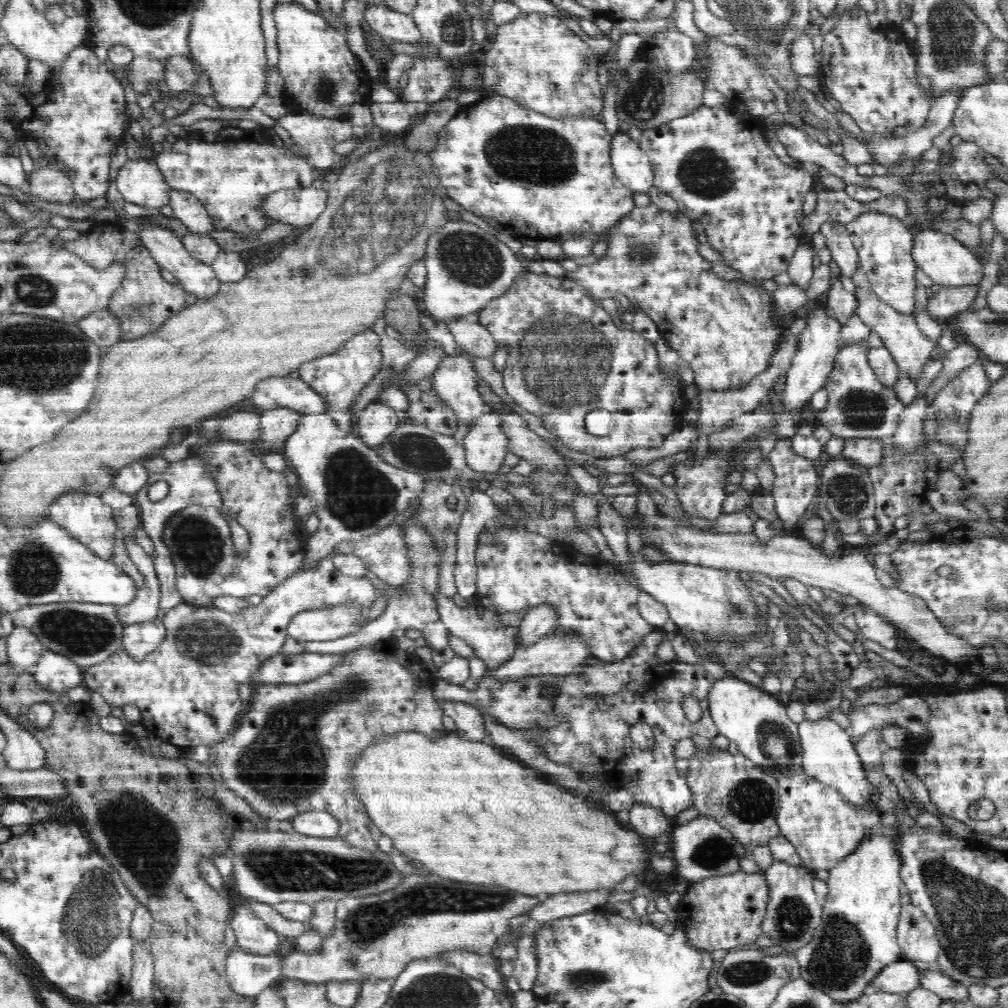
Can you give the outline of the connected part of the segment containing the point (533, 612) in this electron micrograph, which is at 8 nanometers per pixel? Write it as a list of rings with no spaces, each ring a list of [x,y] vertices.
[[[554,605],[527,610],[518,626],[518,649],[523,646],[532,646],[545,635],[551,634],[556,628],[556,620],[558,620],[558,611],[554,609]]]

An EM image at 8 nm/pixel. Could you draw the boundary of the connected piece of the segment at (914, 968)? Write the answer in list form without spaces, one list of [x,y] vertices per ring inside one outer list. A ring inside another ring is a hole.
[[[901,958],[882,968],[869,985],[880,992],[909,993],[920,986],[919,972],[922,968],[928,969],[929,966]]]

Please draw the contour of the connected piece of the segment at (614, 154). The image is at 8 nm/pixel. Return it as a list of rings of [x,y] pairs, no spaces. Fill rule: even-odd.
[[[620,128],[612,140],[610,159],[616,177],[636,193],[648,193],[654,184],[654,172],[649,157],[640,149],[626,133]]]

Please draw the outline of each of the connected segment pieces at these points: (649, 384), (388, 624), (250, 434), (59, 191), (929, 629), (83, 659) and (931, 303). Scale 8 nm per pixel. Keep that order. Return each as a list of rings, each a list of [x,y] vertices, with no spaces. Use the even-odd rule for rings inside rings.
[[[526,270],[520,274],[520,278],[514,282],[512,288],[510,288],[504,296],[496,298],[486,305],[484,309],[477,312],[478,316],[475,319],[492,334],[494,340],[497,342],[497,348],[508,346],[508,358],[502,372],[506,394],[514,399],[514,402],[517,403],[518,406],[522,406],[522,410],[527,410],[530,414],[535,414],[538,418],[541,418],[546,430],[548,430],[550,434],[554,434],[556,438],[560,439],[560,442],[570,450],[583,452],[594,458],[609,459],[613,456],[624,456],[624,454],[628,454],[632,448],[660,448],[666,440],[666,437],[675,431],[674,420],[678,420],[688,407],[684,390],[680,389],[680,386],[677,386],[677,380],[675,380],[675,378],[663,376],[659,371],[656,347],[648,341],[648,339],[644,339],[640,333],[634,331],[634,329],[618,329],[616,325],[614,325],[610,315],[608,315],[608,312],[606,312],[602,305],[594,303],[592,299],[590,299],[590,296],[592,296],[591,292],[582,288],[572,278],[566,276],[556,278],[556,276],[550,276],[547,273],[536,274]],[[600,408],[609,410],[613,414],[613,430],[606,437],[596,437],[588,433],[585,427],[584,418],[586,418],[586,414]]]
[[[408,518],[406,524],[404,524],[404,534],[402,536],[406,539],[406,553],[408,553],[408,559],[412,563],[414,572],[408,578],[408,582],[396,587],[399,590],[397,596],[388,599],[386,610],[380,617],[376,620],[370,620],[368,624],[362,626],[360,631],[353,632],[337,640],[310,642],[298,641],[288,637],[281,652],[286,657],[298,654],[333,656],[337,653],[348,653],[349,651],[362,649],[364,646],[372,646],[380,640],[389,639],[393,632],[398,629],[414,629],[422,633],[427,646],[432,649],[432,661],[436,669],[444,667],[452,658],[455,658],[457,654],[450,648],[449,631],[440,621],[440,615],[436,610],[436,601],[434,601],[434,596],[438,594],[438,572],[441,555],[435,548],[433,538],[425,531],[423,526],[419,526],[419,520]]]
[[[256,409],[237,411],[220,420],[218,434],[221,442],[235,440],[236,442],[254,441],[260,436],[260,412]]]
[[[47,166],[34,169],[28,176],[31,193],[46,202],[70,204],[74,200],[73,180]]]
[[[640,490],[637,497],[636,514],[643,515],[643,523],[641,524],[644,527],[643,530],[645,530],[643,532],[644,546],[649,542],[654,542],[674,561],[706,566],[708,568],[761,572],[771,579],[777,579],[780,576],[794,578],[794,580],[802,582],[806,587],[812,586],[821,590],[839,592],[840,595],[852,596],[858,599],[859,604],[868,606],[868,608],[874,610],[874,613],[884,617],[898,631],[906,633],[905,639],[918,642],[921,650],[928,650],[931,655],[944,660],[945,664],[956,664],[959,660],[971,660],[979,656],[978,649],[974,649],[974,646],[971,646],[966,639],[948,633],[948,630],[936,619],[932,610],[922,599],[918,599],[918,597],[914,597],[908,592],[902,592],[896,587],[885,588],[882,586],[880,581],[876,579],[877,567],[863,548],[850,548],[846,555],[836,557],[824,555],[822,549],[808,541],[808,539],[802,539],[793,535],[779,536],[776,534],[770,540],[760,540],[753,532],[748,532],[748,534],[742,534],[741,532],[736,532],[736,534],[726,534],[725,532],[724,534],[718,534],[717,532],[712,532],[701,523],[691,522],[690,525],[685,526],[667,515],[663,514],[662,517],[658,517],[656,502],[650,497],[650,493],[647,490]]]
[[[56,602],[53,604],[30,605],[9,612],[16,628],[28,629],[44,651],[68,657],[78,668],[102,665],[114,654],[122,651],[124,625],[116,617],[118,608],[97,603]]]
[[[970,284],[966,286],[946,287],[934,294],[927,302],[927,312],[933,319],[946,321],[957,314],[959,311],[964,311],[974,302],[979,291],[979,284]]]

